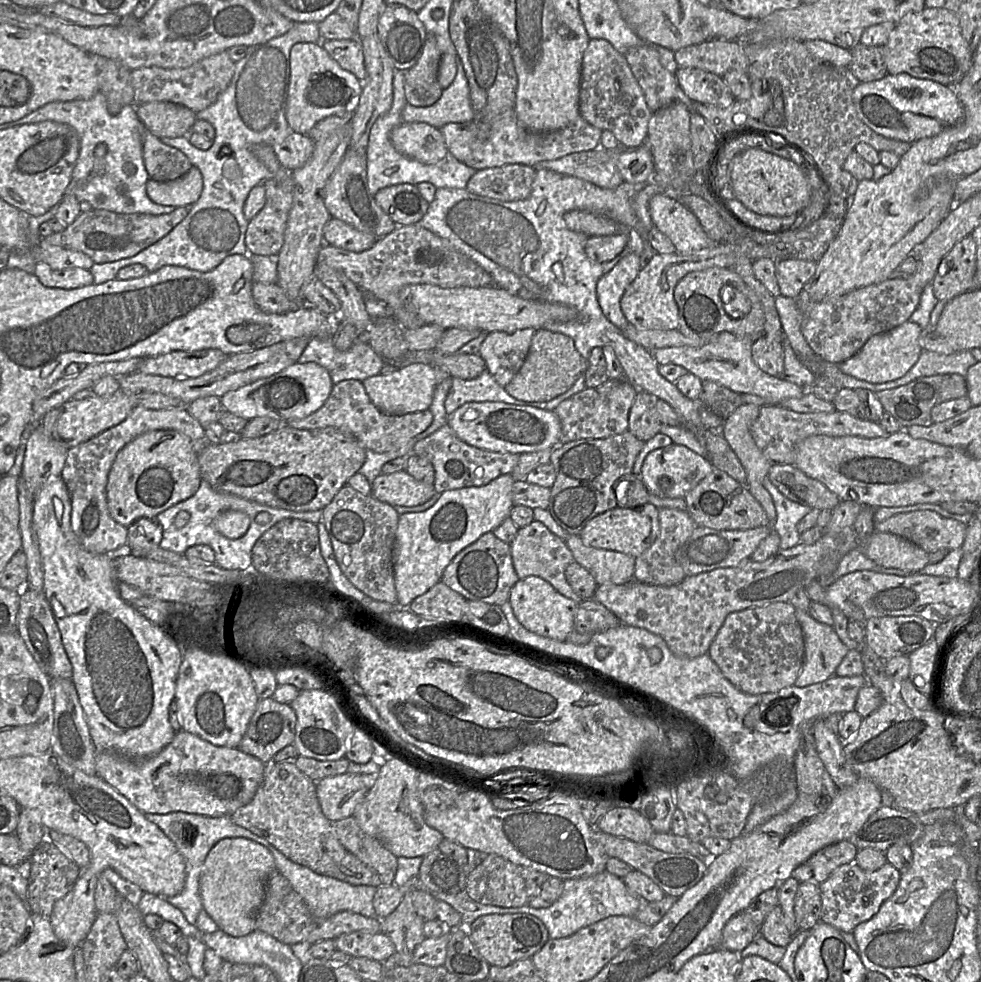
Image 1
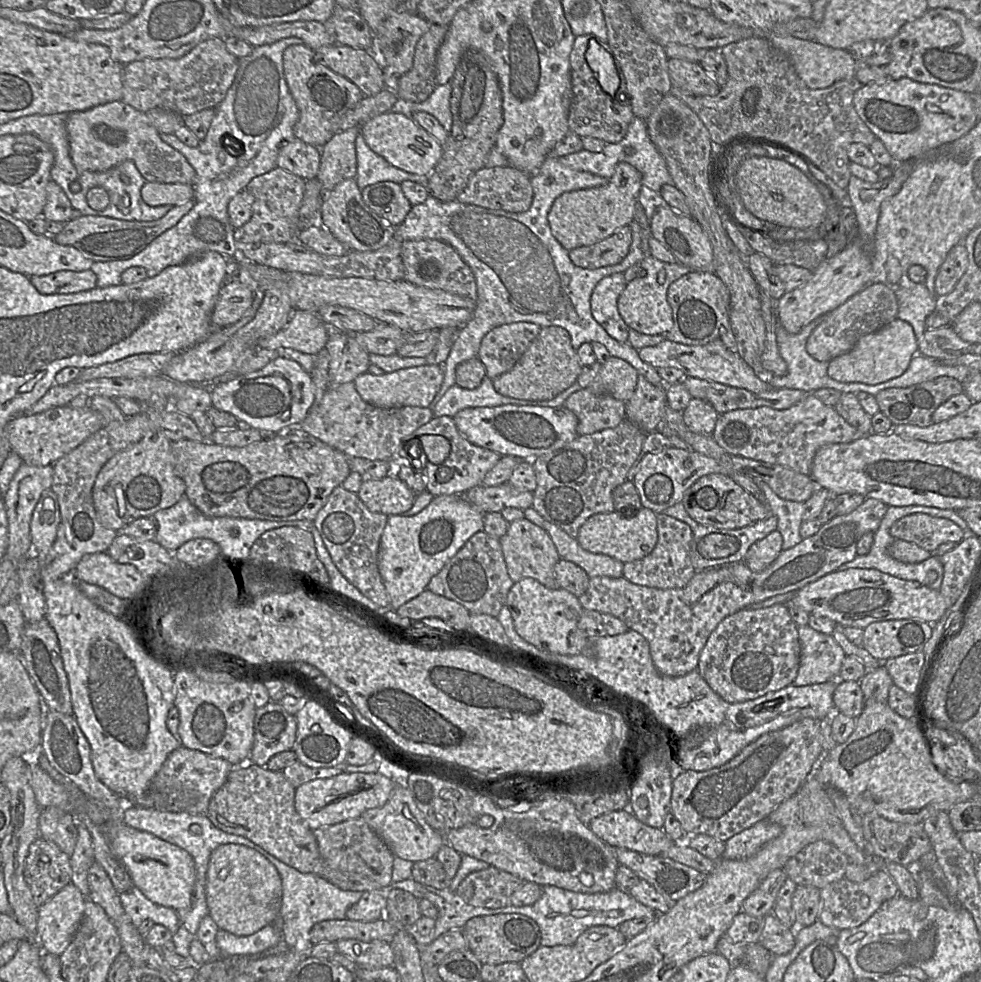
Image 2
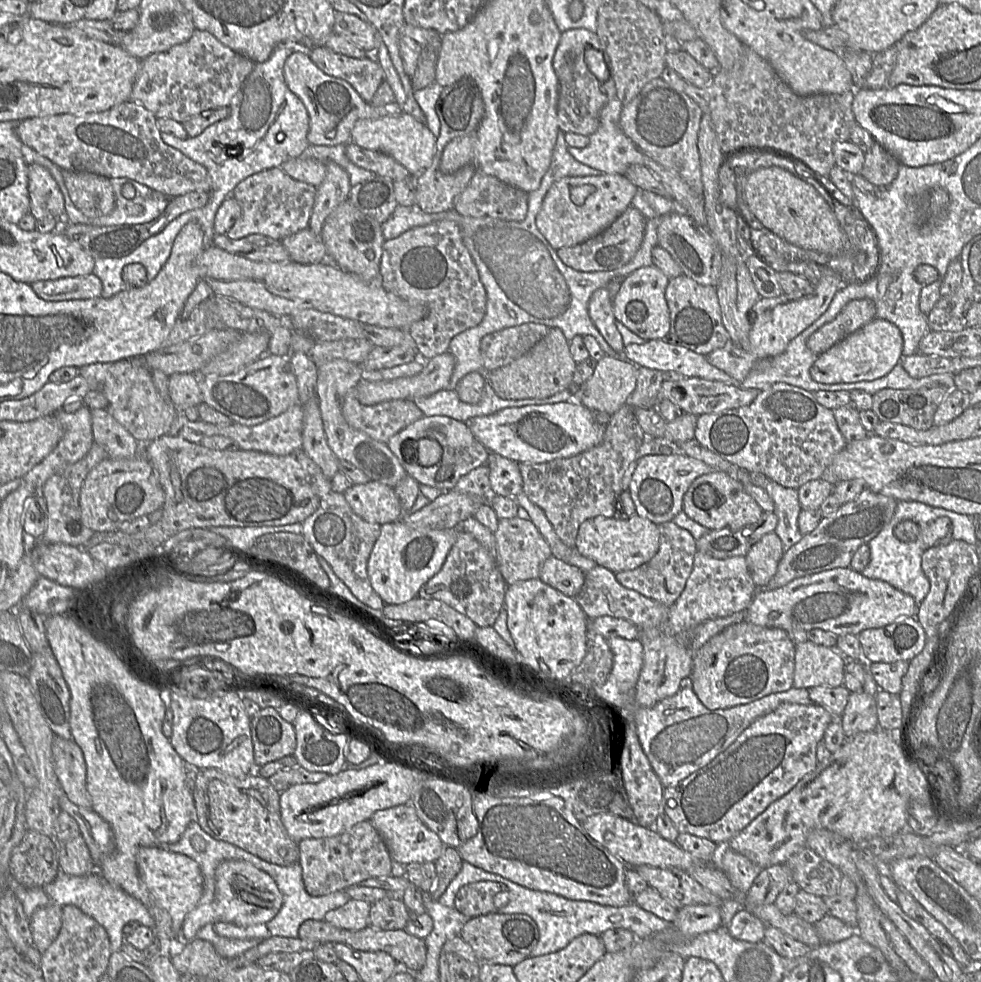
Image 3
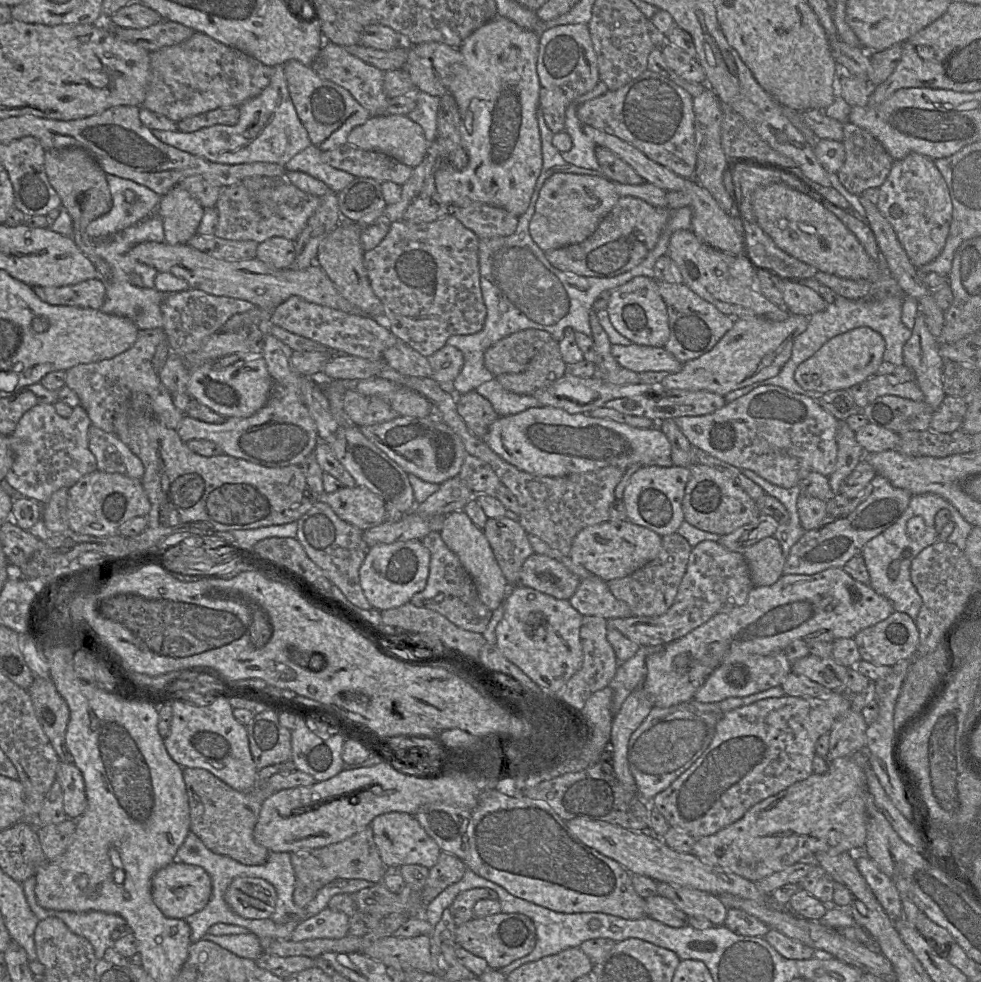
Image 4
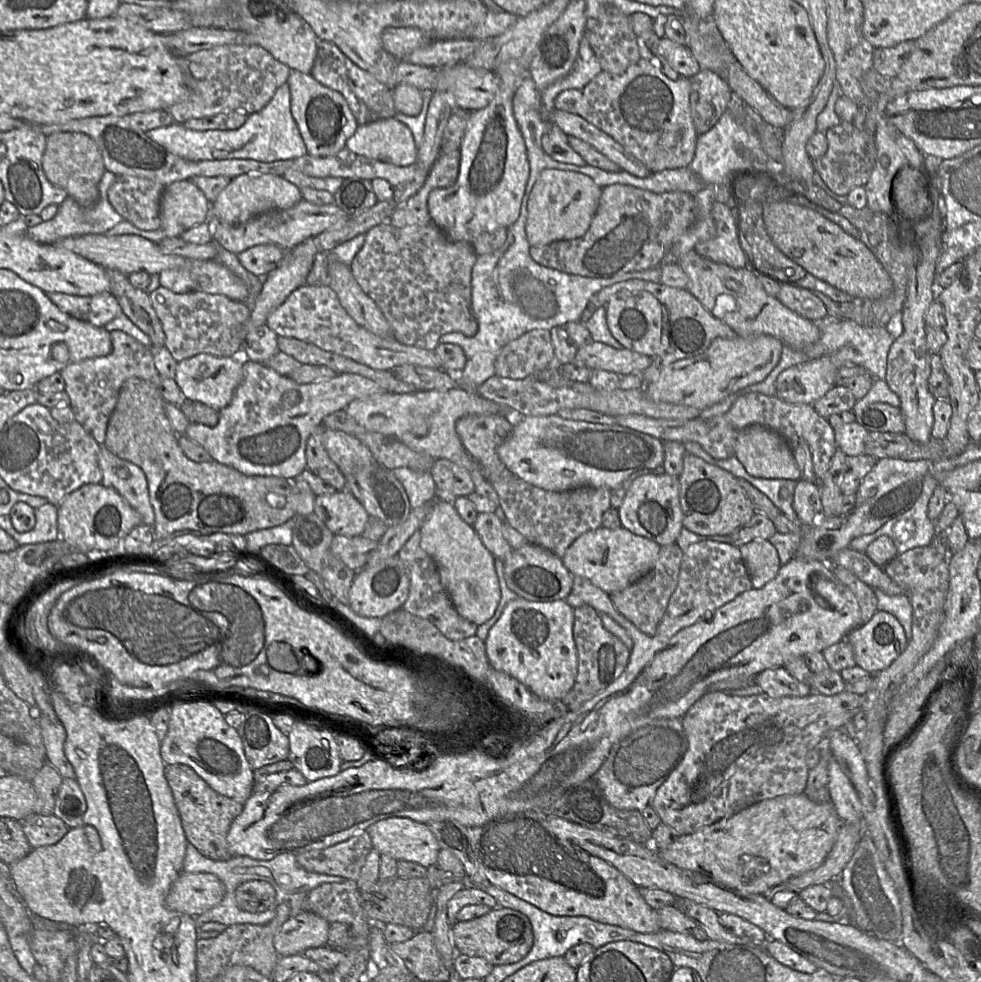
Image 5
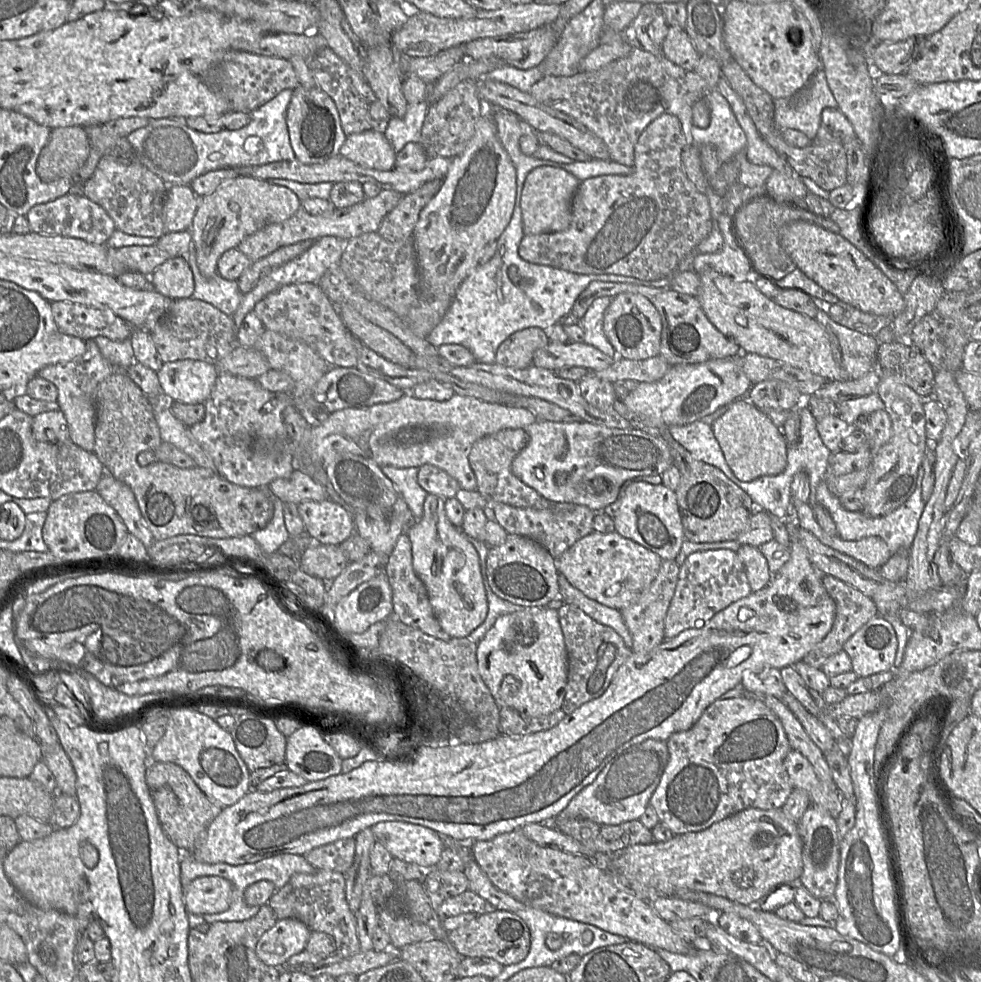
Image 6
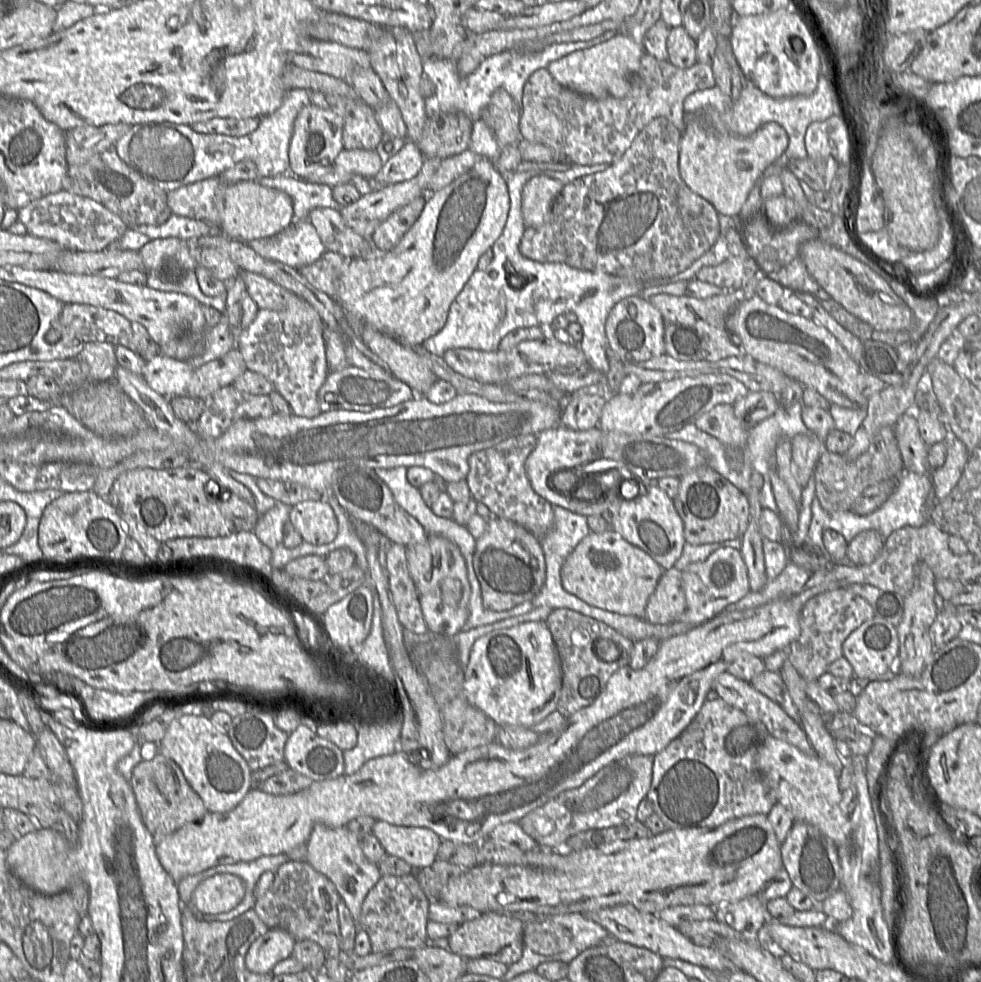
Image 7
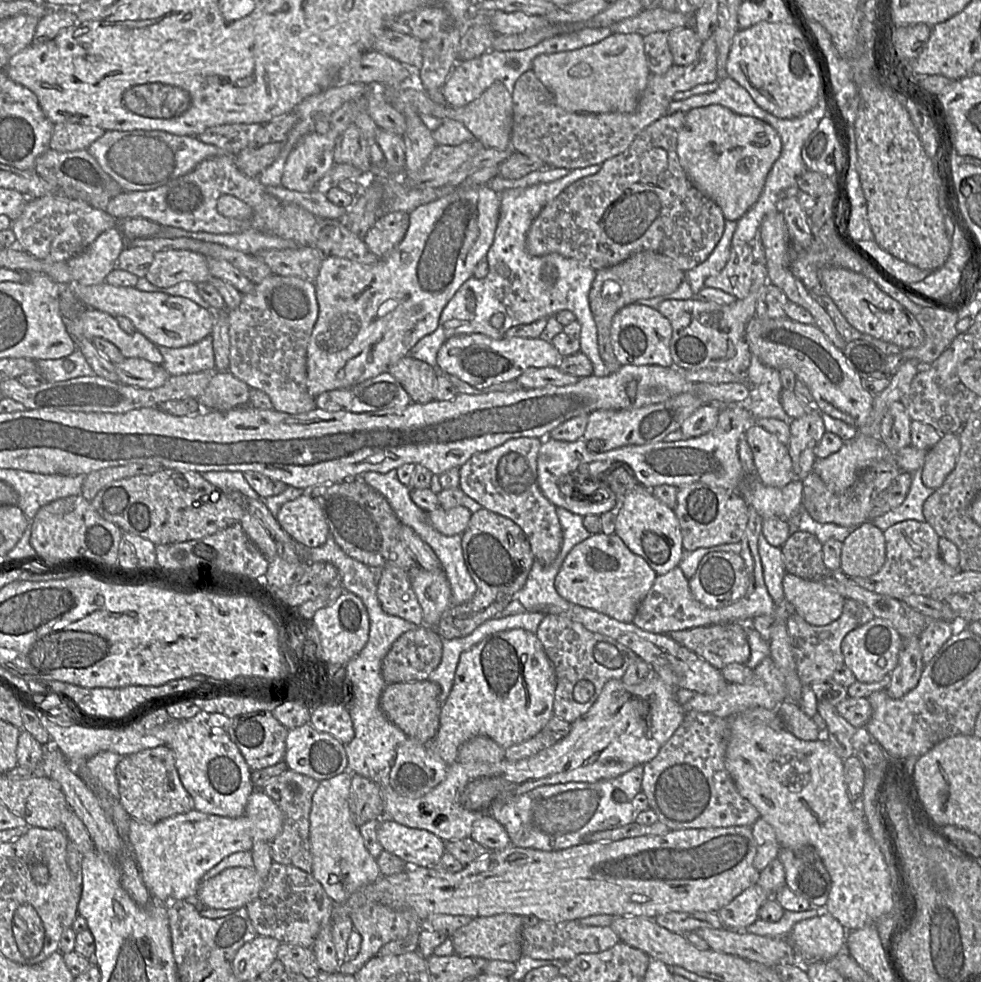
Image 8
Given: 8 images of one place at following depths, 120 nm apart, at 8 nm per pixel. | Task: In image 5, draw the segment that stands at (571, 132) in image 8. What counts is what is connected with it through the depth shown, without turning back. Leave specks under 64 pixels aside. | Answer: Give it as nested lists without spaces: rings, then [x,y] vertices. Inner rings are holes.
[[[640,58],[622,74],[611,74],[605,71],[598,73],[581,89],[568,89],[558,94],[554,108],[576,114],[596,126],[639,160],[650,172],[689,167],[696,151],[698,134],[692,121],[690,111],[691,81],[680,76],[671,80],[649,61]],[[682,130],[681,141],[673,151],[665,151],[660,146],[660,139],[665,132]]]

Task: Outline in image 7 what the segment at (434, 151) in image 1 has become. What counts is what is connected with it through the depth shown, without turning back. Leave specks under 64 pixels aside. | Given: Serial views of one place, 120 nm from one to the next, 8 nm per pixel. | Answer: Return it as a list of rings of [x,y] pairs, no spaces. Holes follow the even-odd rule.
[[[342,149],[333,163],[352,175],[372,179],[383,167],[381,158],[375,150]]]

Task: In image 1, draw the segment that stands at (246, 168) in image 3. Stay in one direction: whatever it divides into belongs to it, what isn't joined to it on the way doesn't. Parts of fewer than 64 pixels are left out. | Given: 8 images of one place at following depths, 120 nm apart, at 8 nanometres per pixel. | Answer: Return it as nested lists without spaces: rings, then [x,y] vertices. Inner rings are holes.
[[[295,22],[286,33],[272,38],[264,43],[249,46],[246,55],[235,62],[234,75],[227,88],[219,95],[217,100],[196,114],[196,118],[212,124],[215,129],[212,146],[207,150],[194,147],[186,136],[163,137],[160,140],[171,147],[184,153],[192,166],[197,167],[203,178],[203,190],[199,199],[191,206],[185,218],[178,223],[166,236],[142,250],[135,256],[120,259],[103,264],[94,263],[89,270],[93,274],[95,284],[116,279],[121,268],[132,264],[141,264],[148,272],[154,272],[163,266],[174,265],[189,268],[191,270],[207,272],[217,267],[227,256],[233,254],[247,255],[253,265],[254,282],[276,283],[278,254],[263,256],[247,253],[245,245],[245,233],[248,227],[243,213],[243,207],[250,190],[270,177],[268,169],[252,154],[250,147],[253,144],[268,144],[273,146],[281,143],[291,131],[286,115],[285,107],[290,79],[290,51],[294,44],[300,42],[320,43],[323,40],[316,22]],[[232,166],[238,166],[241,174],[234,180],[224,176]]]

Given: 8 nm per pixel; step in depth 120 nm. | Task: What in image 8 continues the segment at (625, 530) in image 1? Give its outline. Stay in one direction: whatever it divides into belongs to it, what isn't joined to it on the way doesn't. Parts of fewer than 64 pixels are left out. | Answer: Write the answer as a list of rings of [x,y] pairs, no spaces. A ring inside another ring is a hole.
[[[615,533],[591,534],[566,556],[554,582],[558,594],[568,602],[633,623],[638,607],[657,578],[656,572],[634,554]]]

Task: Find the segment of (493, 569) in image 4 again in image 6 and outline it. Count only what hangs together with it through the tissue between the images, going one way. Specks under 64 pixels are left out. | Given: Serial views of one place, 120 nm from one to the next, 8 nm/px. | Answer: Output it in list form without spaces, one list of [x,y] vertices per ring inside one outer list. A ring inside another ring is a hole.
[[[427,494],[423,516],[405,533],[410,538],[412,567],[424,584],[441,628],[451,638],[468,637],[487,617],[488,601],[481,575],[480,558],[470,539],[445,514],[447,498]]]

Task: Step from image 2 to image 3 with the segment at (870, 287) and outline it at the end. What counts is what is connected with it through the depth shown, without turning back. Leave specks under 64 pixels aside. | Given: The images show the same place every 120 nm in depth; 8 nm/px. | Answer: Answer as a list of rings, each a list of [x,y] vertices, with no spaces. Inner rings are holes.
[[[852,300],[831,322],[809,337],[807,346],[814,354],[820,355],[875,318],[876,307],[872,300]]]

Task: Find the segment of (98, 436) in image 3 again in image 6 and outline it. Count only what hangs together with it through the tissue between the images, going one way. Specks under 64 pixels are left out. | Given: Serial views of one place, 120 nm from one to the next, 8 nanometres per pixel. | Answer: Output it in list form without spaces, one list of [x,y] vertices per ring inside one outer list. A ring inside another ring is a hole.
[[[106,472],[98,482],[95,491],[117,512],[129,534],[138,538],[147,549],[152,546],[156,540],[147,528],[129,486]]]

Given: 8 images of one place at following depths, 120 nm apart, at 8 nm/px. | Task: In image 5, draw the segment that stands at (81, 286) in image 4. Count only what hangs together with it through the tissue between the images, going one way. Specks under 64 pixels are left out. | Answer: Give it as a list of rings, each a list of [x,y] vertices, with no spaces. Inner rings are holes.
[[[57,292],[47,295],[62,312],[95,327],[104,327],[122,313],[119,302],[111,292],[102,292],[92,296]]]

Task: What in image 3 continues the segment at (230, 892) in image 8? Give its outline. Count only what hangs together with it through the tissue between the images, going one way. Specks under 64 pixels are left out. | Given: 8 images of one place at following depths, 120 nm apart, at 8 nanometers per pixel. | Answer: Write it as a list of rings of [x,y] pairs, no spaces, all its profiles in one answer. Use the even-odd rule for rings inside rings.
[[[140,847],[136,855],[140,877],[155,903],[165,910],[180,943],[188,941],[182,933],[186,916],[197,906],[203,893],[203,875],[199,865],[190,857],[169,851],[166,847]]]

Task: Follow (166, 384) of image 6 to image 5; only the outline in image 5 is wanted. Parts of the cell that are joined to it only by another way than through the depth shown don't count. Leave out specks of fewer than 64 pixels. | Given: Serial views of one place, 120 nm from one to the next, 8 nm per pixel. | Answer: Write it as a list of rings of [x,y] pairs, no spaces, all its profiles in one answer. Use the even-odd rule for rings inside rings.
[[[198,354],[178,362],[174,380],[185,399],[201,402],[214,410],[220,411],[231,402],[242,378],[243,359]]]

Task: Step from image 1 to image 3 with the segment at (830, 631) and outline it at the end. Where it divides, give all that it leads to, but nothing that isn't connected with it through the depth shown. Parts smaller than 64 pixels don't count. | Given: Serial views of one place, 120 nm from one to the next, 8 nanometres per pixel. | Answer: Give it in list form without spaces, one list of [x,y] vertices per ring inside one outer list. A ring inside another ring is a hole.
[[[809,640],[796,645],[793,686],[837,687],[843,684],[846,658],[836,649]]]

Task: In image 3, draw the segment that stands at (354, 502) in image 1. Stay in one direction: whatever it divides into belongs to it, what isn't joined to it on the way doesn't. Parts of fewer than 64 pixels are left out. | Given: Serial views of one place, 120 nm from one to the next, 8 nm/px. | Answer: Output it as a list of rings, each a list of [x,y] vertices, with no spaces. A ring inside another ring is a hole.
[[[331,491],[319,504],[317,510],[302,522],[302,535],[311,544],[316,554],[324,558],[335,575],[350,589],[352,594],[367,606],[382,610],[386,605],[374,591],[367,574],[367,562],[379,537],[381,525],[369,523],[353,512],[343,493]]]

